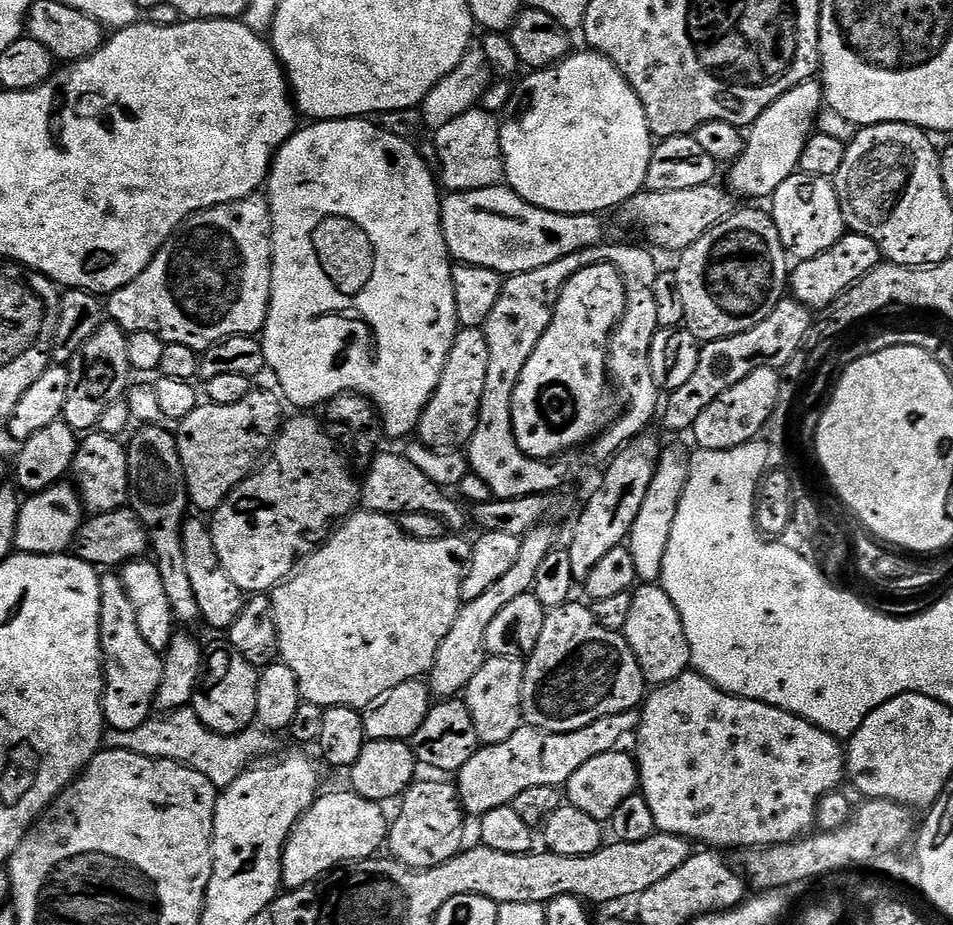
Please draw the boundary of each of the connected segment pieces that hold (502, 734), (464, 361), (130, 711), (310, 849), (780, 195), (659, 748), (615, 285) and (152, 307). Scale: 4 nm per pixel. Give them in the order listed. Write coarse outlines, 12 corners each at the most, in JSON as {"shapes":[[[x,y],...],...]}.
{"shapes":[[[489,656],[462,693],[481,745],[522,727],[524,660]],[[460,328],[418,439],[460,450],[478,426],[490,346]],[[100,578],[104,723],[153,715],[162,656],[146,646],[126,586]],[[328,792],[284,847],[291,890],[385,847],[389,817],[357,792]],[[802,171],[770,197],[789,257],[809,260],[846,235],[836,185]],[[695,670],[638,709],[652,823],[712,850],[813,831],[837,737]],[[612,264],[560,290],[522,366],[514,438],[551,461],[616,419]],[[264,194],[189,216],[111,293],[125,332],[202,353],[263,333]]]}

